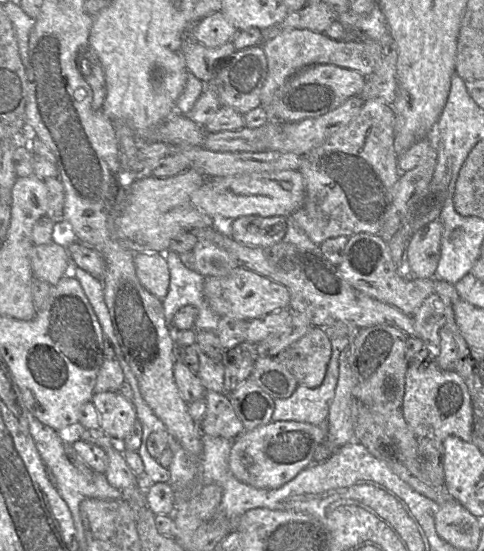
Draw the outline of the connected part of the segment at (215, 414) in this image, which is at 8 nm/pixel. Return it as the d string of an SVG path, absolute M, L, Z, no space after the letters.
M206 390L203 398L206 402L206 412L199 423L202 433L234 439L244 431L228 394Z

